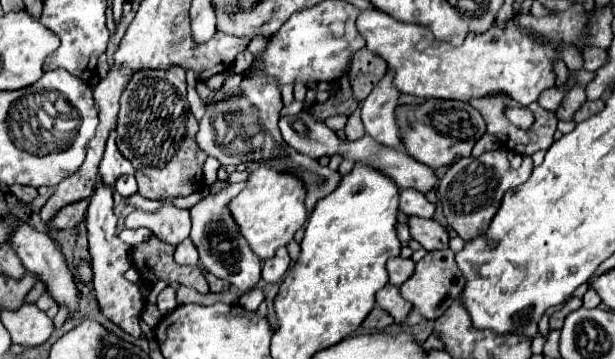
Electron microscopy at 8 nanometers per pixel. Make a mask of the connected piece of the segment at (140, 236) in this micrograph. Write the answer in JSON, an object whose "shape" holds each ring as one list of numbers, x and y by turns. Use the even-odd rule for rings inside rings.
{"shape":[[139,227,139,229,123,229,123,231,119,233,119,239,133,247,133,245,139,245,139,243,147,241,149,235,151,235,151,231,149,231,149,229,143,229,143,227]]}

